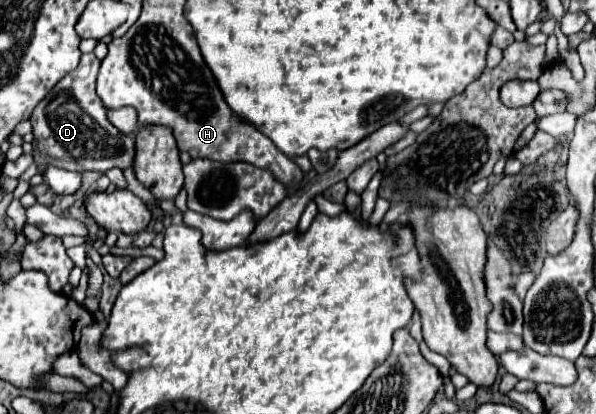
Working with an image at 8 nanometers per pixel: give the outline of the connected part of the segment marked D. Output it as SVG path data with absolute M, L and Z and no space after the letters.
M94 53L82 55L80 65L42 99L42 103L34 109L32 135L34 149L32 157L38 165L38 171L44 175L50 165L66 169L66 171L100 171L106 173L114 167L128 169L134 167L136 143L132 135L118 131L106 117L106 107L96 95L96 75L98 75L100 59Z

